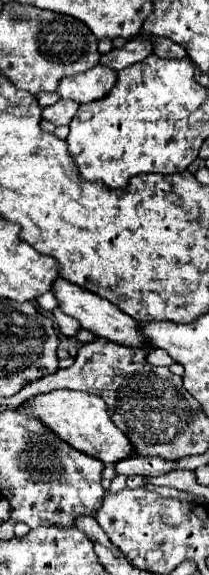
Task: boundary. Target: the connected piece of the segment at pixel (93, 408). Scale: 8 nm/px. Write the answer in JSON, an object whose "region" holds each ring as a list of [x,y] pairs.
{"region":[[[56,389],[50,393],[28,397],[24,403],[16,407],[16,413],[38,419],[74,449],[80,449],[82,453],[88,453],[104,463],[116,463],[132,455],[132,445],[128,437],[112,423],[106,411],[106,403],[100,395],[92,395],[84,391],[70,391],[70,389]]]}

